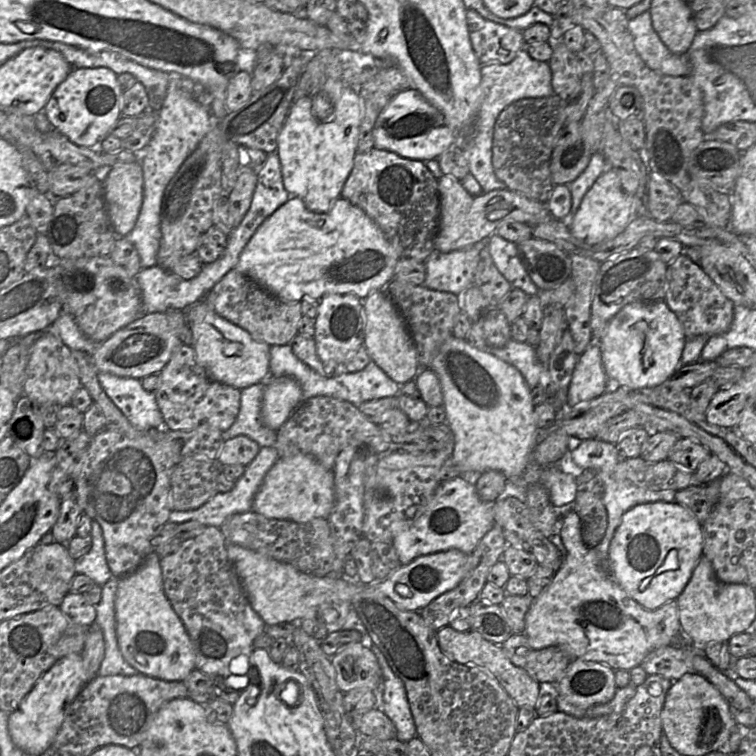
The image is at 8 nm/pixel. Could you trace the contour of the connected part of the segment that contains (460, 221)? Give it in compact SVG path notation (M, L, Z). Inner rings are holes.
M443 175L438 179L438 190L440 219L438 232L434 238L434 248L440 252L460 250L481 240L488 240L504 222L520 222L534 226L554 219L546 203L531 200L510 189L498 189L472 196L464 189L460 180L451 175Z

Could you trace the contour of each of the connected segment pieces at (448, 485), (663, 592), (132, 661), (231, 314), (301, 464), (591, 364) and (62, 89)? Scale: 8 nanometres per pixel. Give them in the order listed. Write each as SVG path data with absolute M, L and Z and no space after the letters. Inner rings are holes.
M461 477L439 483L419 517L392 524L392 544L400 565L405 565L421 555L452 548L471 554L480 539L495 524L493 506L493 501L483 501L475 485Z
M667 502L636 505L622 516L609 546L613 578L625 593L648 610L676 600L703 555L704 530L684 506Z
M152 551L134 571L118 578L115 596L116 630L118 645L124 659L140 674L164 681L184 682L189 673L196 669L195 651L184 624L165 595L157 552Z
M237 268L227 272L201 300L219 316L246 330L253 338L270 346L289 344L298 334L300 302L286 302L269 293Z
M299 453L280 457L266 473L254 500L252 511L267 518L305 523L326 518L335 504L333 469L325 468L315 457Z
M592 340L579 355L569 384L566 407L598 398L608 391L610 382L603 367L600 346Z
M72 68L67 78L54 90L42 112L54 130L75 145L98 147L121 117L122 94L117 75L109 68Z

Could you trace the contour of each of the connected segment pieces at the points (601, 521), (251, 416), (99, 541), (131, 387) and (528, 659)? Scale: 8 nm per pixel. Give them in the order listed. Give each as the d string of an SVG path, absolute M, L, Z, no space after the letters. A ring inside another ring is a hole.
M580 487L573 507L581 520L584 543L595 548L604 538L607 529L607 511L596 487Z
M260 382L241 390L240 410L234 423L224 432L223 440L245 435L256 441L260 448L274 446L277 431L266 426L261 409L267 382Z
M94 519L91 522L91 550L75 560L76 574L89 576L96 585L103 586L113 576L106 560L105 543L101 525Z
M98 373L97 378L106 395L134 428L147 431L164 426L165 429L155 392L146 391L141 380L109 373Z
M511 634L501 645L511 662L539 683L557 684L572 659L557 647L534 649L525 634Z

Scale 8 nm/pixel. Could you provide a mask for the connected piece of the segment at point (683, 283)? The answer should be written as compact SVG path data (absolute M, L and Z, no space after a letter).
M680 254L668 264L666 271L665 302L682 324L686 340L689 337L726 333L733 322L734 302L727 298L700 265L685 254Z

